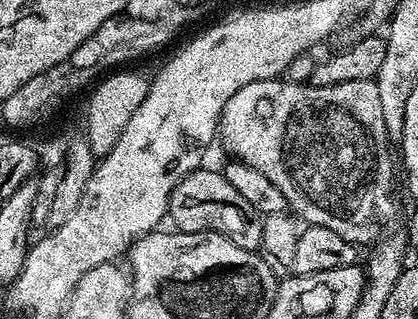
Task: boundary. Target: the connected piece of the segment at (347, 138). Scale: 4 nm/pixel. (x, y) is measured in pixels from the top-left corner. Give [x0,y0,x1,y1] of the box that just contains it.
[219,77,397,245]

